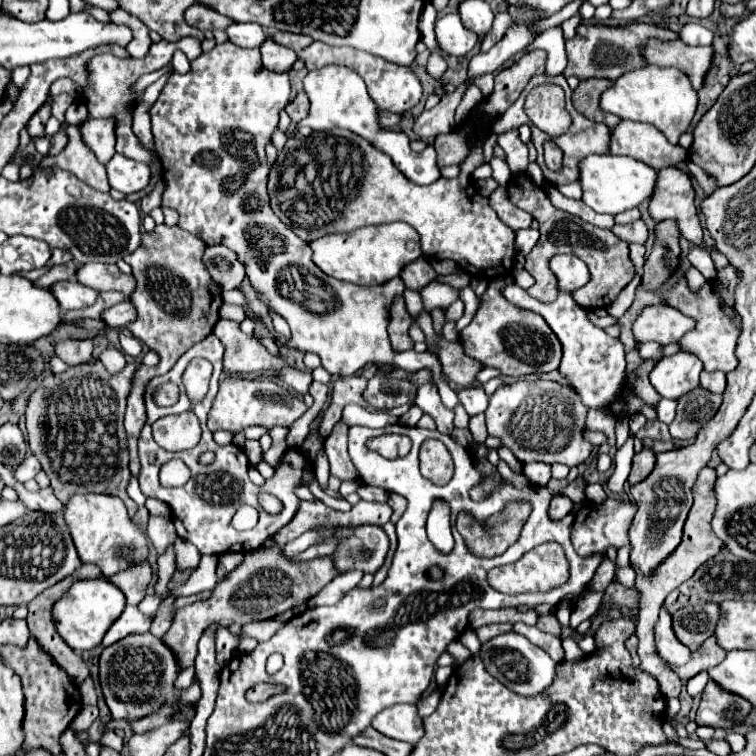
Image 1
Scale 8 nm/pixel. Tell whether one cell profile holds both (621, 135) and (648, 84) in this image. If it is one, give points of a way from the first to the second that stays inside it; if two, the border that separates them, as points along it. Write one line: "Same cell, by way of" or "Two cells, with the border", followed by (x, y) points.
Two cells, with the border (621, 119), (647, 122), (658, 128), (660, 132), (663, 132), (663, 135), (672, 144), (678, 144)

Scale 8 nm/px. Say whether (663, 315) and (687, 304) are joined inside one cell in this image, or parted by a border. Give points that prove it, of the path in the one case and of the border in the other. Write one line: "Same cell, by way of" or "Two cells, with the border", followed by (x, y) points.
Two cells, with the border (663, 303), (673, 306), (682, 314), (695, 320), (696, 327), (689, 331), (679, 343)

